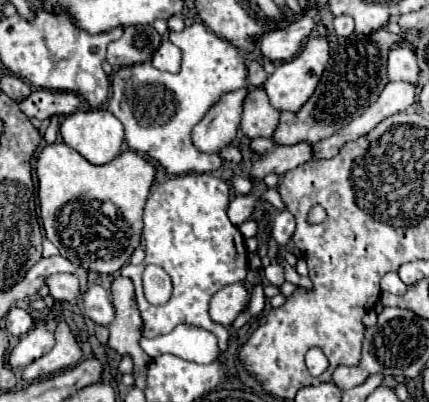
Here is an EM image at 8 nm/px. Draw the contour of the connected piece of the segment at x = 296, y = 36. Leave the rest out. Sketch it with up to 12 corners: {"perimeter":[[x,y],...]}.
{"perimeter":[[311,16],[257,38],[271,62],[291,60],[311,34]]}

